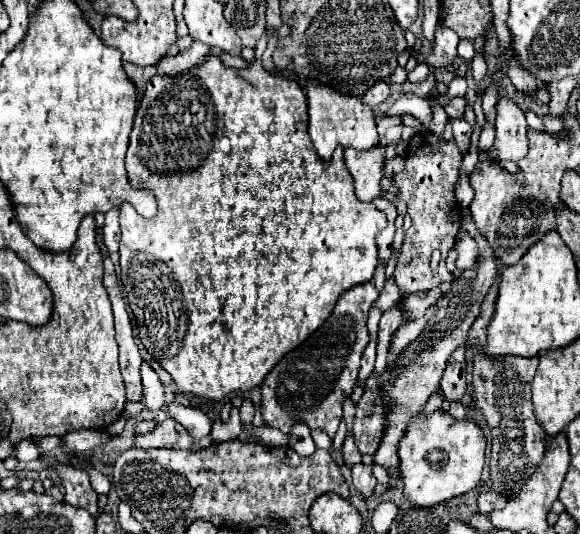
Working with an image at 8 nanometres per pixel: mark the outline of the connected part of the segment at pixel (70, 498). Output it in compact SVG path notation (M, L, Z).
M56 465L54 469L60 475L60 479L64 483L64 489L66 489L64 501L68 505L76 505L76 507L86 509L88 513L92 513L92 517L97 518L98 505L96 505L96 501L98 501L98 495L90 485L88 473L80 471L72 465Z

